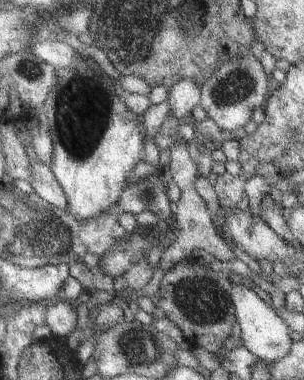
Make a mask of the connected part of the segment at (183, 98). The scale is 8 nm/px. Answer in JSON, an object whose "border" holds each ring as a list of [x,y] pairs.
{"border":[[[192,77],[181,78],[168,90],[170,113],[180,120],[191,115],[193,108],[200,104],[201,90],[200,85]]]}

